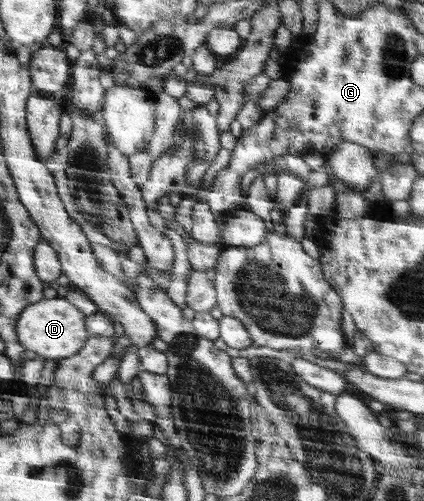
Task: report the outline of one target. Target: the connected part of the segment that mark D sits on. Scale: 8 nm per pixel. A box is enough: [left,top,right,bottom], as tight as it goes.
[16,297,87,361]

